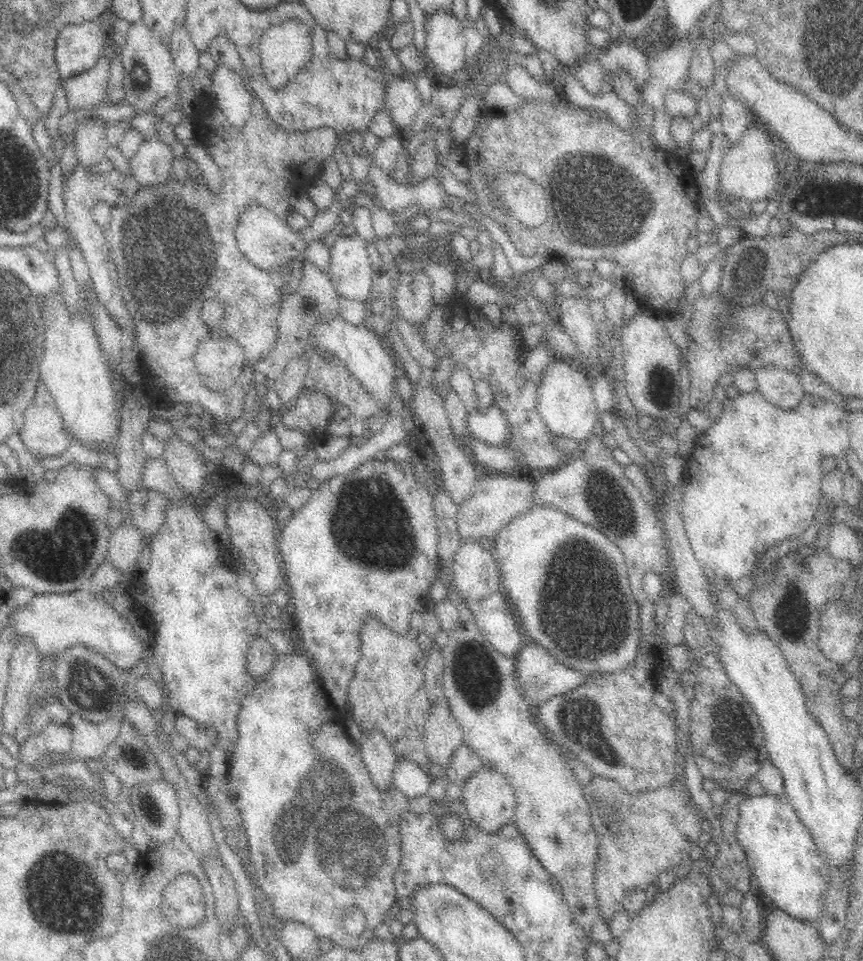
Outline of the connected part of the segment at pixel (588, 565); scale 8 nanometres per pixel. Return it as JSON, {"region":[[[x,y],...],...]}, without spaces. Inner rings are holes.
{"region":[[[534,505],[530,507],[524,514],[518,515],[510,524],[507,524],[503,531],[498,534],[496,540],[492,544],[492,552],[494,560],[498,565],[502,592],[504,592],[511,609],[518,618],[518,624],[524,635],[524,641],[532,644],[540,644],[558,663],[582,672],[590,676],[610,676],[610,674],[620,674],[624,669],[638,658],[640,647],[642,644],[641,637],[641,615],[639,612],[639,604],[634,599],[630,591],[628,575],[625,569],[624,555],[612,539],[608,538],[602,532],[590,528],[588,525],[580,524],[574,517],[556,510],[552,507],[542,507]]]}

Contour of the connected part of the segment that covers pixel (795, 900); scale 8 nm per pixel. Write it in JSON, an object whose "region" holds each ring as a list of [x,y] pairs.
{"region":[[[764,792],[756,796],[745,794],[744,800],[738,804],[736,839],[746,855],[756,889],[762,897],[770,898],[776,907],[790,916],[813,923],[818,920],[823,912],[822,876],[826,874],[826,867],[822,853],[810,837],[810,831],[800,822],[792,805],[783,796],[770,796]]]}

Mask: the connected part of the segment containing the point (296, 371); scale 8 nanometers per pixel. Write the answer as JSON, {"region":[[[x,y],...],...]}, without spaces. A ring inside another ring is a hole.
{"region":[[[300,355],[289,360],[284,372],[273,381],[273,388],[281,400],[281,406],[278,408],[281,414],[292,408],[301,389],[304,388],[304,374],[306,374],[306,359]]]}

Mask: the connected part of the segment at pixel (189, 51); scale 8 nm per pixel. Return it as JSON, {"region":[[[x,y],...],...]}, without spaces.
{"region":[[[186,26],[176,27],[169,42],[174,70],[179,78],[185,76],[189,80],[199,67],[199,51],[190,40]]]}

